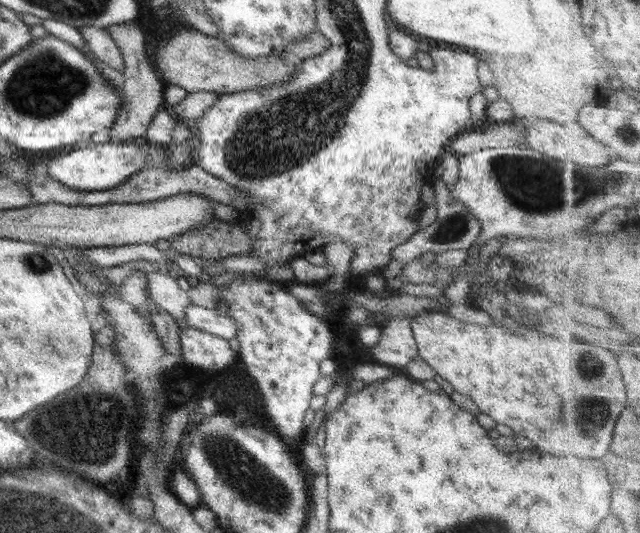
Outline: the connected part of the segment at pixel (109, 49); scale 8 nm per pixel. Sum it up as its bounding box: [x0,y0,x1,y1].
[78,26,122,74]

